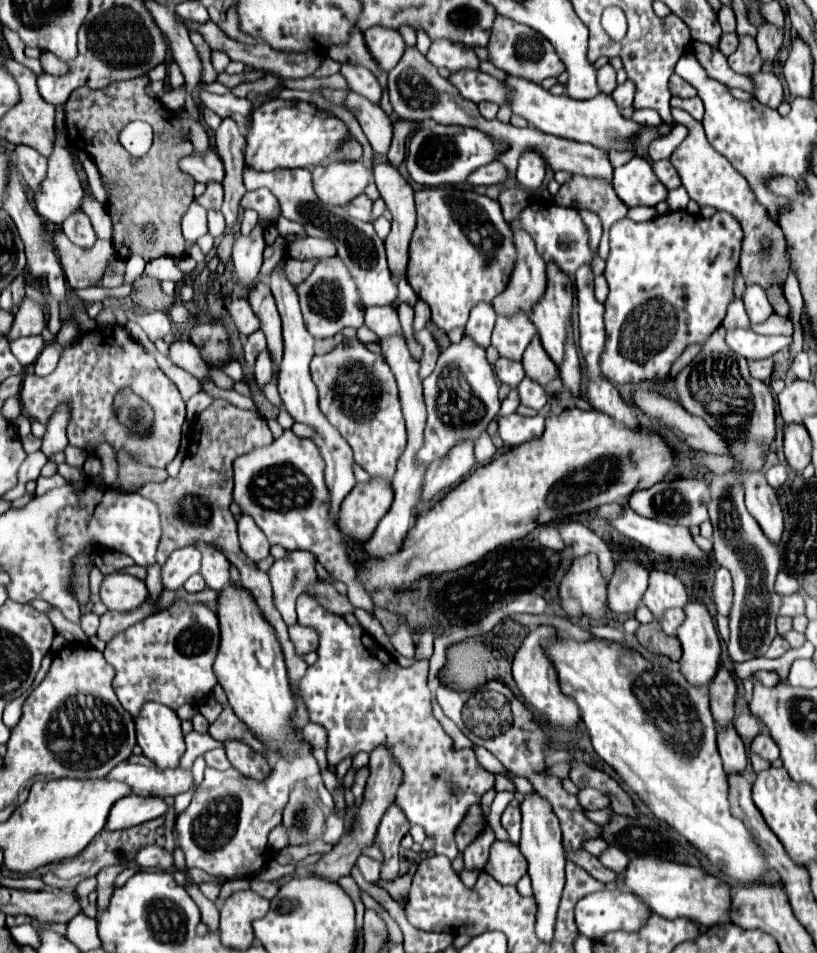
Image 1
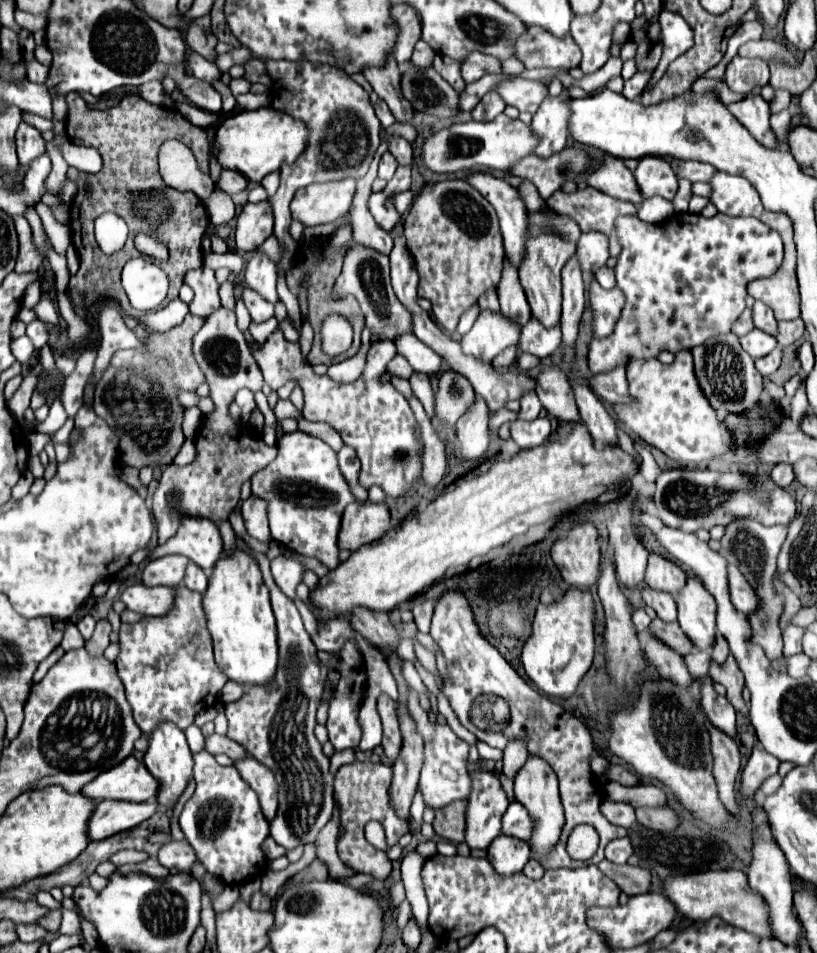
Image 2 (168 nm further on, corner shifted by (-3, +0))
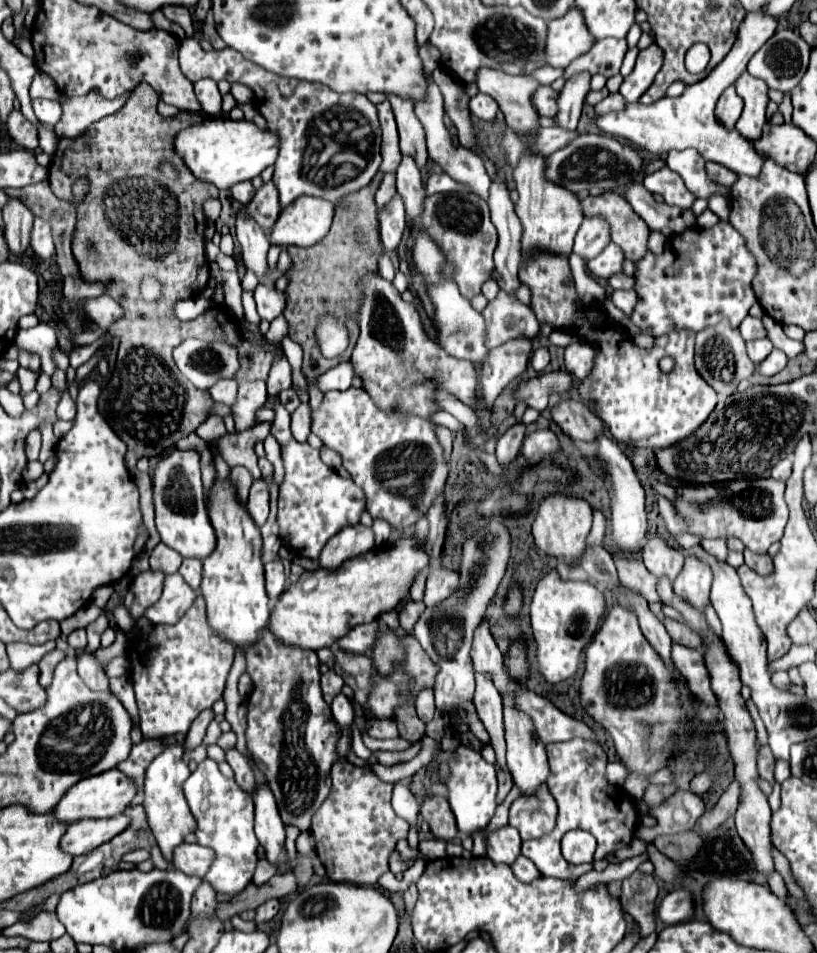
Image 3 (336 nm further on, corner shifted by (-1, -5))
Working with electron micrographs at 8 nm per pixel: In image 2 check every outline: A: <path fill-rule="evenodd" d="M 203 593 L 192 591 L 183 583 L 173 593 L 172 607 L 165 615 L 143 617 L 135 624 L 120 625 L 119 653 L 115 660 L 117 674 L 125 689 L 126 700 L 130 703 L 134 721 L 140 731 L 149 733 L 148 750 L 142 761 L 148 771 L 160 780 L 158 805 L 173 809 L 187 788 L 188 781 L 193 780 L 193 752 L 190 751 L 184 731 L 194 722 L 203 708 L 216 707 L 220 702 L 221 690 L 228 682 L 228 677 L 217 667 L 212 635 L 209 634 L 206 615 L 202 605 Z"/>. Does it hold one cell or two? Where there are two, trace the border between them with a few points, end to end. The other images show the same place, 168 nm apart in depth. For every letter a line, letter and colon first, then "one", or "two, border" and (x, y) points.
A: two, border (183, 731), (170, 721), (162, 720), (149, 733)

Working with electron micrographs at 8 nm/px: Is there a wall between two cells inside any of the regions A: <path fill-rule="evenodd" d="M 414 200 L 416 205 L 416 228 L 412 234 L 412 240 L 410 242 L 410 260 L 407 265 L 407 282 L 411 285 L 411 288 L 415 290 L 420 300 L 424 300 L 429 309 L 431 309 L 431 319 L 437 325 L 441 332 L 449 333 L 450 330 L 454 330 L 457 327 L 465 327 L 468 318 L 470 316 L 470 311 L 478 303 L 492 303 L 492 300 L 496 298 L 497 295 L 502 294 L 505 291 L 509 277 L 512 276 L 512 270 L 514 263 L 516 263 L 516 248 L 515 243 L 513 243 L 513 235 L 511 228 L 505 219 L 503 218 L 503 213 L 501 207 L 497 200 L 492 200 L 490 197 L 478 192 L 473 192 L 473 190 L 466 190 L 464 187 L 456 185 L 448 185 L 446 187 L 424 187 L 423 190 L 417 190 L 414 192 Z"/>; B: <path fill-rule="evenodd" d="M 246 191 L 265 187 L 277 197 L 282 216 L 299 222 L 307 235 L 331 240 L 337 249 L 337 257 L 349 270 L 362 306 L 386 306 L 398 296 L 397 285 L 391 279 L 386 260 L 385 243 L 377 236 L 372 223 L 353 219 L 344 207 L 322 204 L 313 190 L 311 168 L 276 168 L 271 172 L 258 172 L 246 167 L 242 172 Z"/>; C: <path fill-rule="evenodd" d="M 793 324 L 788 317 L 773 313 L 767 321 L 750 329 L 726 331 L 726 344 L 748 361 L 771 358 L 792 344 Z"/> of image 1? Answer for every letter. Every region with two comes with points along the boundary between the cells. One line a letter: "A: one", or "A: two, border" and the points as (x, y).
A: one
B: one
C: two, border (750, 329), (752, 328), (759, 334), (779, 334), (790, 337)

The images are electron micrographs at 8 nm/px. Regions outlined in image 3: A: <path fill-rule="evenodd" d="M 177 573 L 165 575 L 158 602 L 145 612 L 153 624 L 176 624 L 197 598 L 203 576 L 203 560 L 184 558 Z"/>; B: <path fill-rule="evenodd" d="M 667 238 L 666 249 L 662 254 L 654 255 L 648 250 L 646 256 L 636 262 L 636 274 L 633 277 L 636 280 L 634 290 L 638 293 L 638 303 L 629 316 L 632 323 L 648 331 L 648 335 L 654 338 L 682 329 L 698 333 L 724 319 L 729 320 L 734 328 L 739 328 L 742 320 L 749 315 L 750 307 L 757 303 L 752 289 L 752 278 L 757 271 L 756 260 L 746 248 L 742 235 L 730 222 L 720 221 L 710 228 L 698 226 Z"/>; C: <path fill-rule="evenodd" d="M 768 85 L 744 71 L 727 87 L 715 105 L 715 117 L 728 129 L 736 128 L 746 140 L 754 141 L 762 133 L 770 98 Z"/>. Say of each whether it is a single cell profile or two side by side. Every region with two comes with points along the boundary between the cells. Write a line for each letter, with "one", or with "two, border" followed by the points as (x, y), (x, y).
A: two, border (177, 573), (187, 582), (197, 591)
B: one
C: two, border (733, 84), (735, 92), (743, 103), (741, 113), (735, 121), (735, 127)

